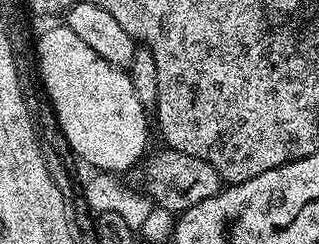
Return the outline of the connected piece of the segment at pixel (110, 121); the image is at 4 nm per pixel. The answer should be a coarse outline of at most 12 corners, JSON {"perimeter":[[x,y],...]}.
{"perimeter":[[66,24],[34,46],[70,152],[120,175],[147,149],[130,76]]}

